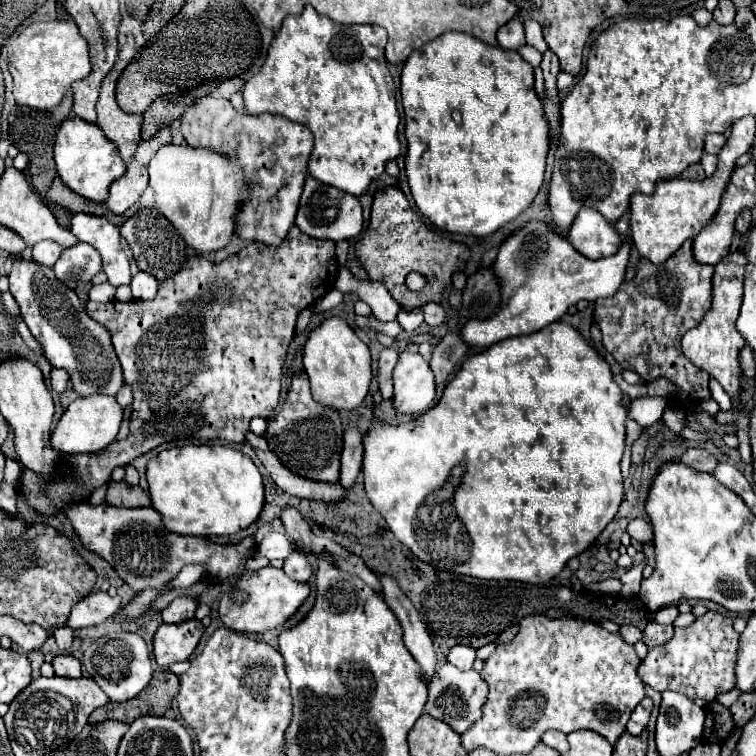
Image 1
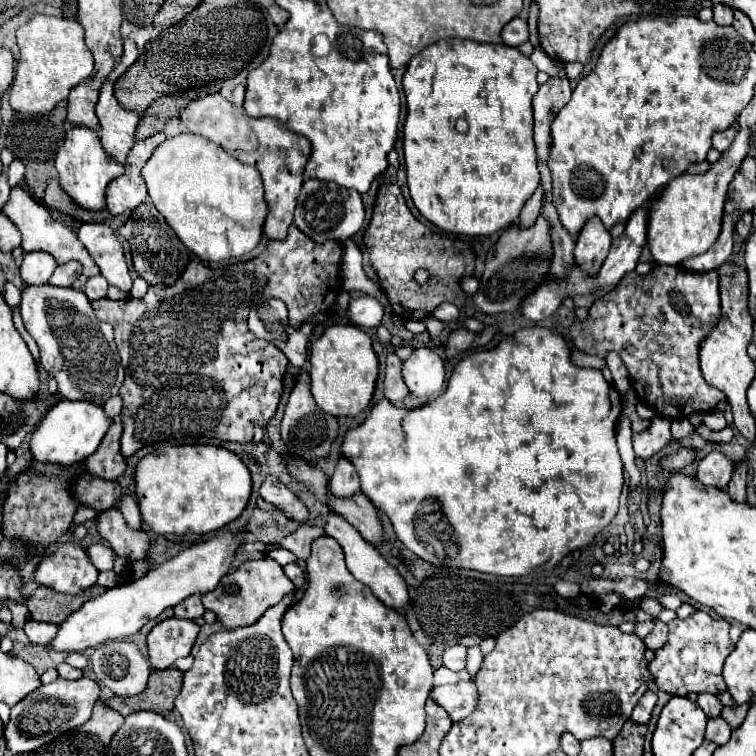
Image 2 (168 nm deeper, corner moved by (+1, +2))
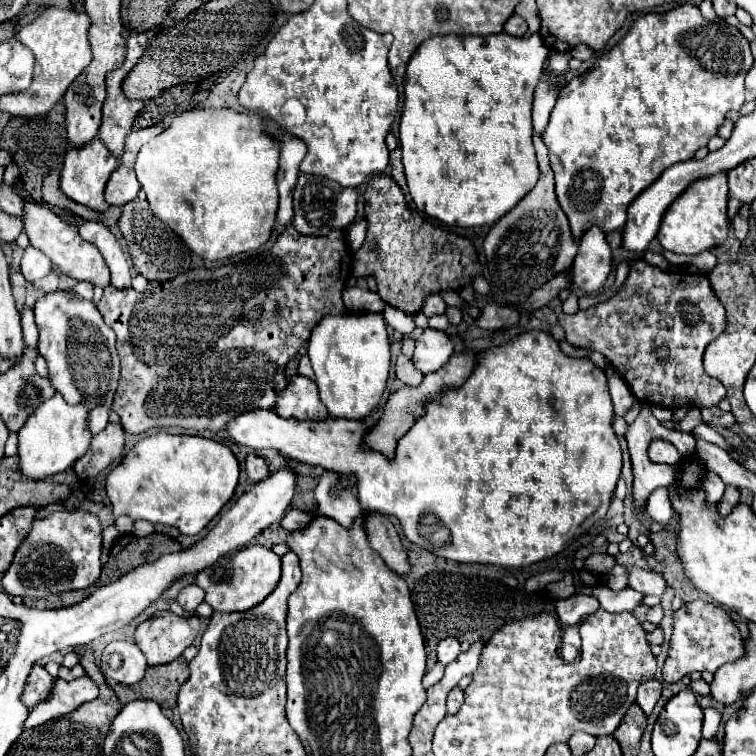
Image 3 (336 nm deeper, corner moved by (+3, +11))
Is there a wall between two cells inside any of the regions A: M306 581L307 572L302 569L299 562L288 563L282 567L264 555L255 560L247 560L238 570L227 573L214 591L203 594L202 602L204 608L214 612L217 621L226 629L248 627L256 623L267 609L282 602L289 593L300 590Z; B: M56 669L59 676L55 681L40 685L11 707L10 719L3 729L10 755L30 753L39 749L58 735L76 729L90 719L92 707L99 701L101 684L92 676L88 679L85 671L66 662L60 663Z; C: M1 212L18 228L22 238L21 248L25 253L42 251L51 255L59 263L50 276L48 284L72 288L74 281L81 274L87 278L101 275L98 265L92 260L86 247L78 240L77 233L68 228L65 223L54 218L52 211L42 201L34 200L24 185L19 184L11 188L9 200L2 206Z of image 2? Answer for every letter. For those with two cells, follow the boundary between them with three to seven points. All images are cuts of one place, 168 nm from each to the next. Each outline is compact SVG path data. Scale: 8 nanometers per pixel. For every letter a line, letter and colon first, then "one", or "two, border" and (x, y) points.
A: two, border (283, 567), (283, 573), (296, 590)
B: two, border (85, 674), (75, 679), (58, 676)
C: two, border (59, 264), (74, 259), (81, 265), (80, 270), (82, 273)

